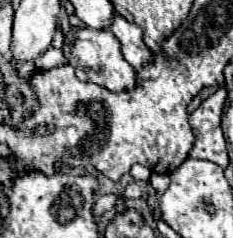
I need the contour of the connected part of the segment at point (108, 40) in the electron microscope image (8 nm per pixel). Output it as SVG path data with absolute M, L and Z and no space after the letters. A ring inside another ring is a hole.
M73 27L65 33L63 39L63 55L67 63L75 69L79 81L93 81L109 91L123 91L135 85L135 69L123 59L119 41L107 29L91 29L91 27Z

